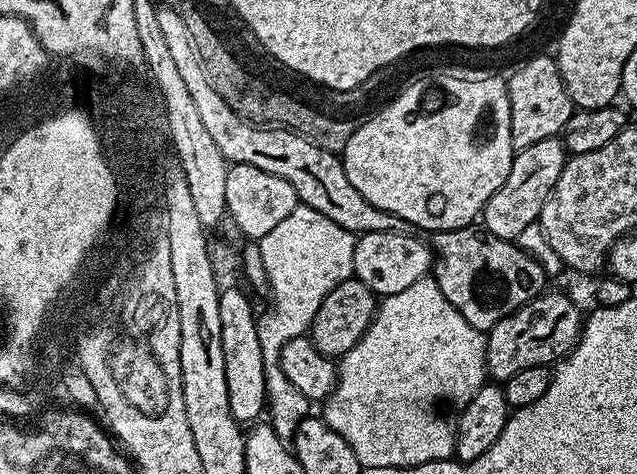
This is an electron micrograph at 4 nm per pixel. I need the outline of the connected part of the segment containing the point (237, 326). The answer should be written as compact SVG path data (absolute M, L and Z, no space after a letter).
M230 287L219 294L220 345L224 345L224 378L228 381L228 405L232 417L237 419L239 424L250 425L259 418L258 414L263 414L267 404L264 360L257 336L256 313L253 305L250 304L251 296L245 290L242 291Z

